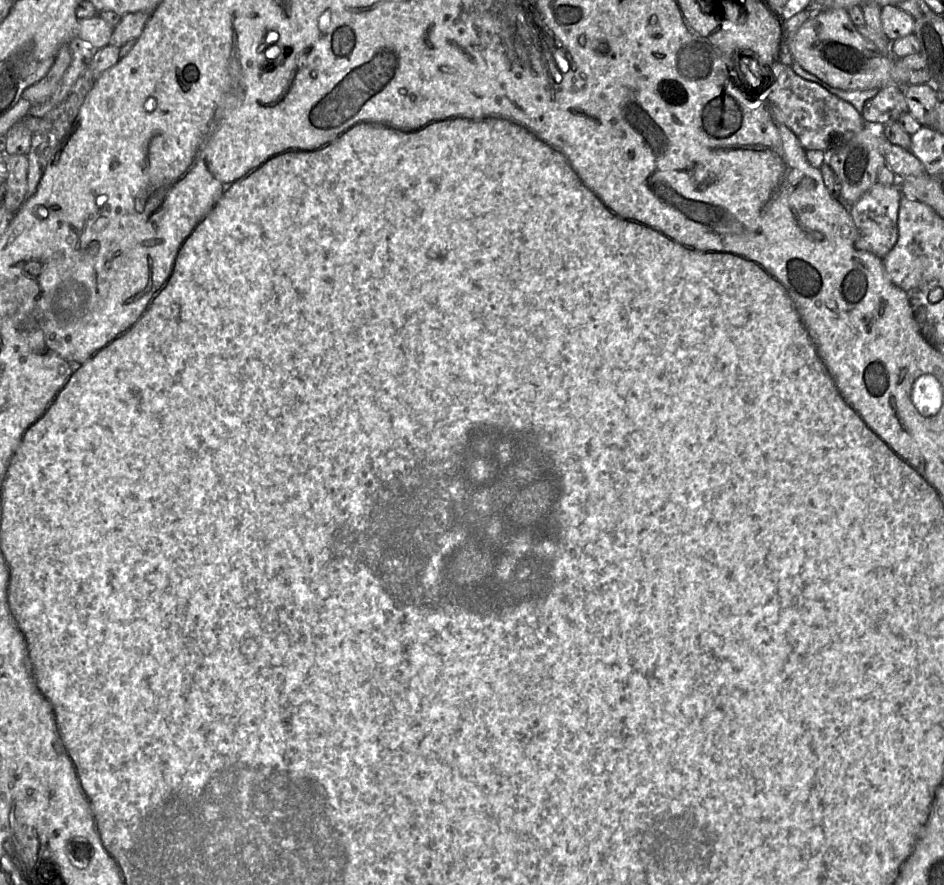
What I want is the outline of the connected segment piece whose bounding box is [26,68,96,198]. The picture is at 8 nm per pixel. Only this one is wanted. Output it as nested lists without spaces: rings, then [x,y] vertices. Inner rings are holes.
[[[90,68],[77,79],[72,86],[66,97],[60,102],[56,103],[51,109],[49,109],[39,122],[38,131],[33,133],[31,147],[27,153],[29,167],[28,167],[28,184],[26,197],[29,198],[35,194],[39,182],[43,176],[45,169],[50,161],[55,156],[60,144],[64,140],[65,136],[71,130],[82,104],[84,103],[88,93],[91,91],[96,79],[93,77],[93,73]]]

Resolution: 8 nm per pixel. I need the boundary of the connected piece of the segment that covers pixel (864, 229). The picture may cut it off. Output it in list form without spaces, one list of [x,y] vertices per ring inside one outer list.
[[[877,182],[850,205],[849,213],[857,228],[857,249],[867,251],[881,260],[890,252],[898,239],[900,198],[901,193],[894,185],[884,186]]]

